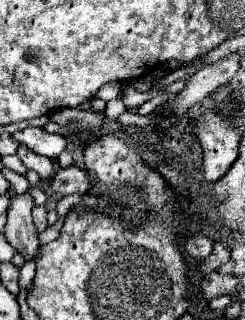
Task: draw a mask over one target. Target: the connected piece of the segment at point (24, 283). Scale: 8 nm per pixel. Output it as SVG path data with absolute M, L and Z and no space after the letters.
M27 261L21 269L19 269L19 287L29 293L29 289L33 287L33 275L35 275L35 261Z

